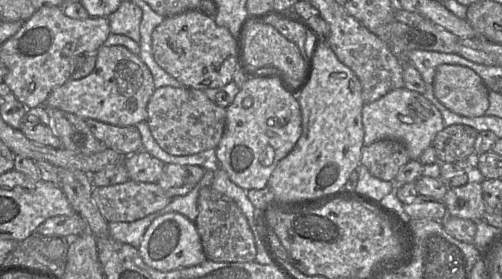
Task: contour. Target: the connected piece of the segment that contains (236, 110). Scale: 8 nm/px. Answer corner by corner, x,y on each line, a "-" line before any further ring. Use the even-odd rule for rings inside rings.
247,79
226,107
226,114
226,128
216,147
220,167
244,190
263,189
279,161
291,152
301,136
302,114
298,97
284,90
277,79

